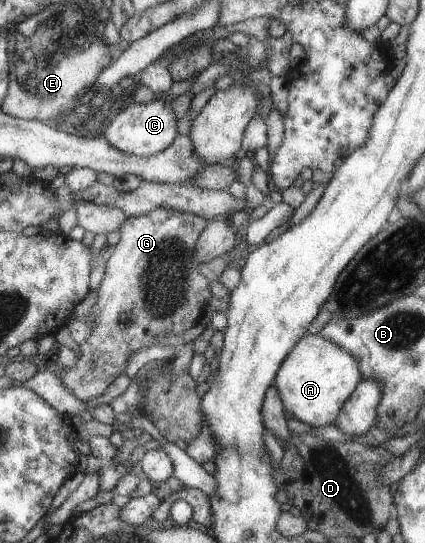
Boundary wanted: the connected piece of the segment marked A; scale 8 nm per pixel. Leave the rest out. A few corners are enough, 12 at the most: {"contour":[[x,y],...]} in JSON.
{"contour":[[303,335],[272,383],[293,426],[335,423],[361,379],[349,352]]}

